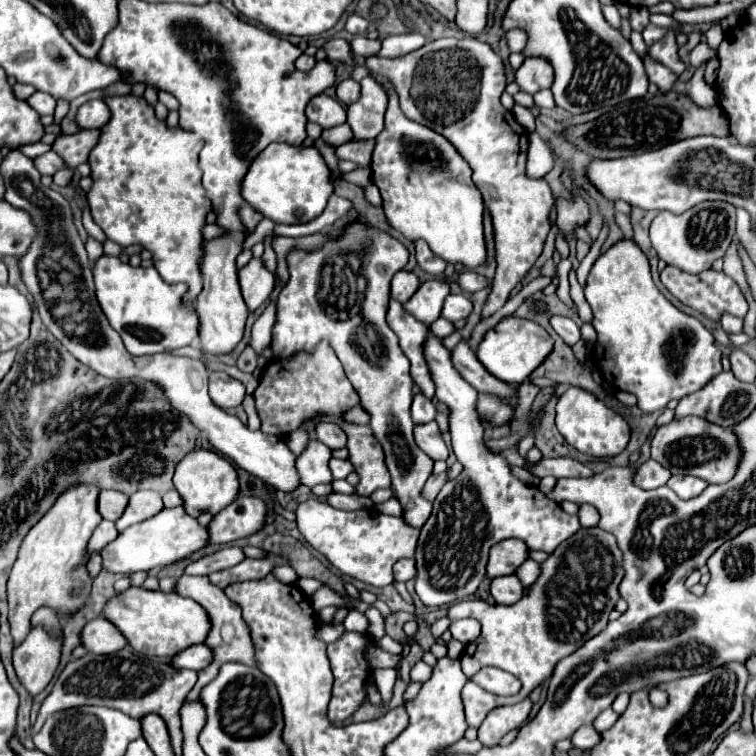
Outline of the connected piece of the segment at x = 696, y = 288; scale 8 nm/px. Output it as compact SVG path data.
M666 267L662 273L660 273L660 279L664 283L664 287L678 299L682 301L684 305L696 309L698 313L702 313L706 319L710 321L720 321L724 313L730 313L734 317L744 317L746 311L748 311L748 305L746 305L746 299L742 297L742 291L738 287L738 283L726 275L724 271L714 271L714 269L708 269L700 275L690 275L686 271L680 271L676 267Z

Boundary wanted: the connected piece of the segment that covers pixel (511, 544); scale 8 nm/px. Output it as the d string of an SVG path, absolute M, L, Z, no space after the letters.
M504 539L496 545L492 545L486 575L490 579L500 577L500 575L512 575L526 557L528 557L528 547L524 541Z

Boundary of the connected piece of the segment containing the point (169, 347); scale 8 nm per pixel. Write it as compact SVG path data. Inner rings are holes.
M100 257L92 267L96 299L112 329L116 329L132 355L174 351L190 345L198 337L198 317L194 309L182 305L186 285L168 285L154 267L130 267L118 257Z

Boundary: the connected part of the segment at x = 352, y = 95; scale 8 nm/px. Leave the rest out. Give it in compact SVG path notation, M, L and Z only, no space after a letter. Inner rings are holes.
M354 79L342 81L342 83L338 83L338 87L336 87L336 95L338 95L338 101L340 101L340 103L352 105L352 103L358 101L358 97L360 97L360 83L354 81Z

